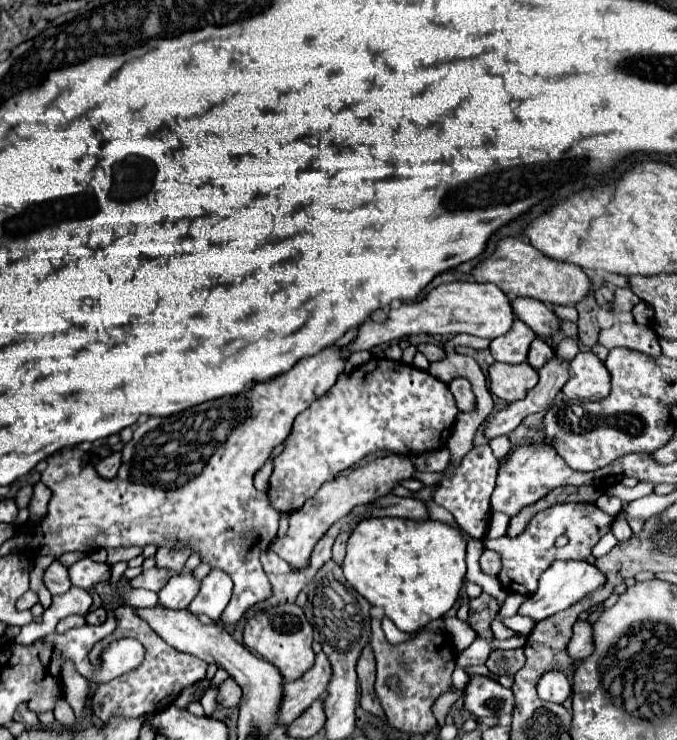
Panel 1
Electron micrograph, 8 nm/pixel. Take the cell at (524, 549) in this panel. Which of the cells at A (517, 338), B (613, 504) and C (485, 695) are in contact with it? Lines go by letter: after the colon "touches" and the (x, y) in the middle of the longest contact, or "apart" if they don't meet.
A: apart
B: touches (603, 510)
C: apart

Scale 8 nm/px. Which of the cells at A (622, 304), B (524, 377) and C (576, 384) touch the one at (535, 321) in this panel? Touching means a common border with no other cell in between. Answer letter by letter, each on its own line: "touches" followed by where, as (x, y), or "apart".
A: apart
B: apart
C: apart

